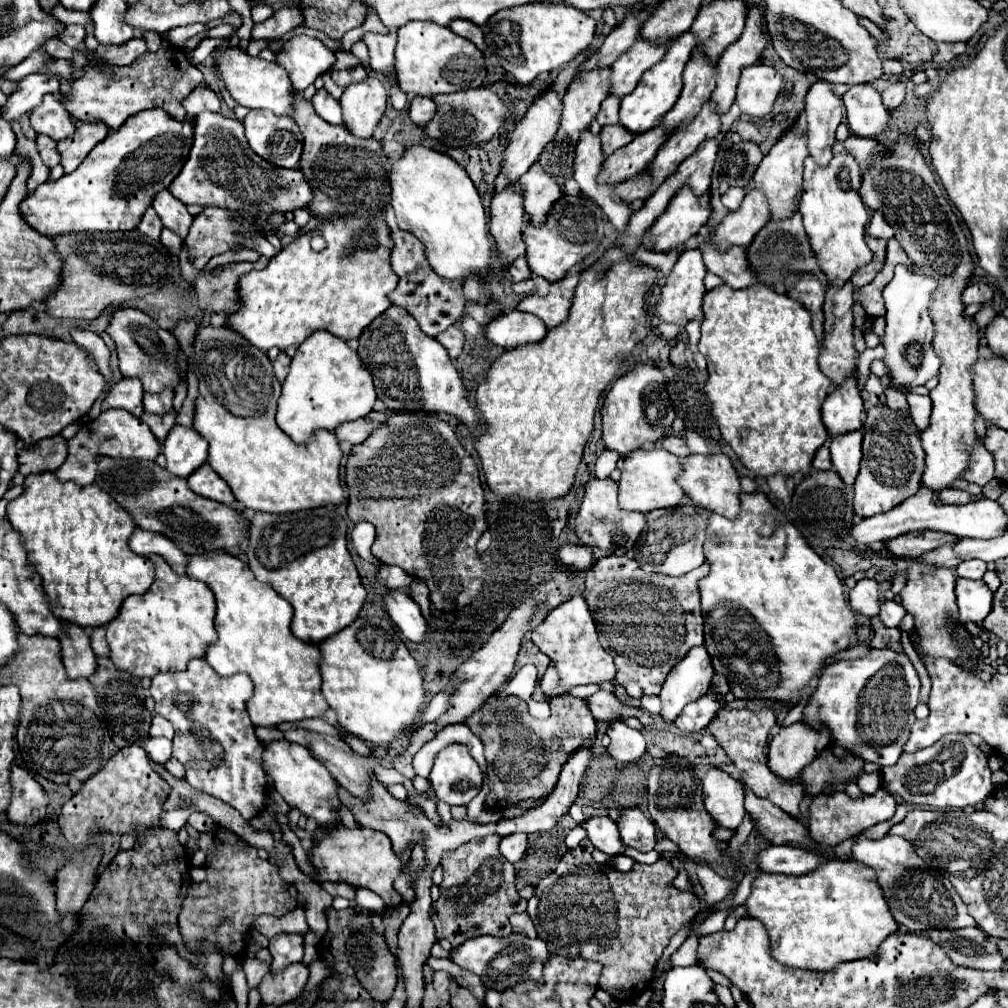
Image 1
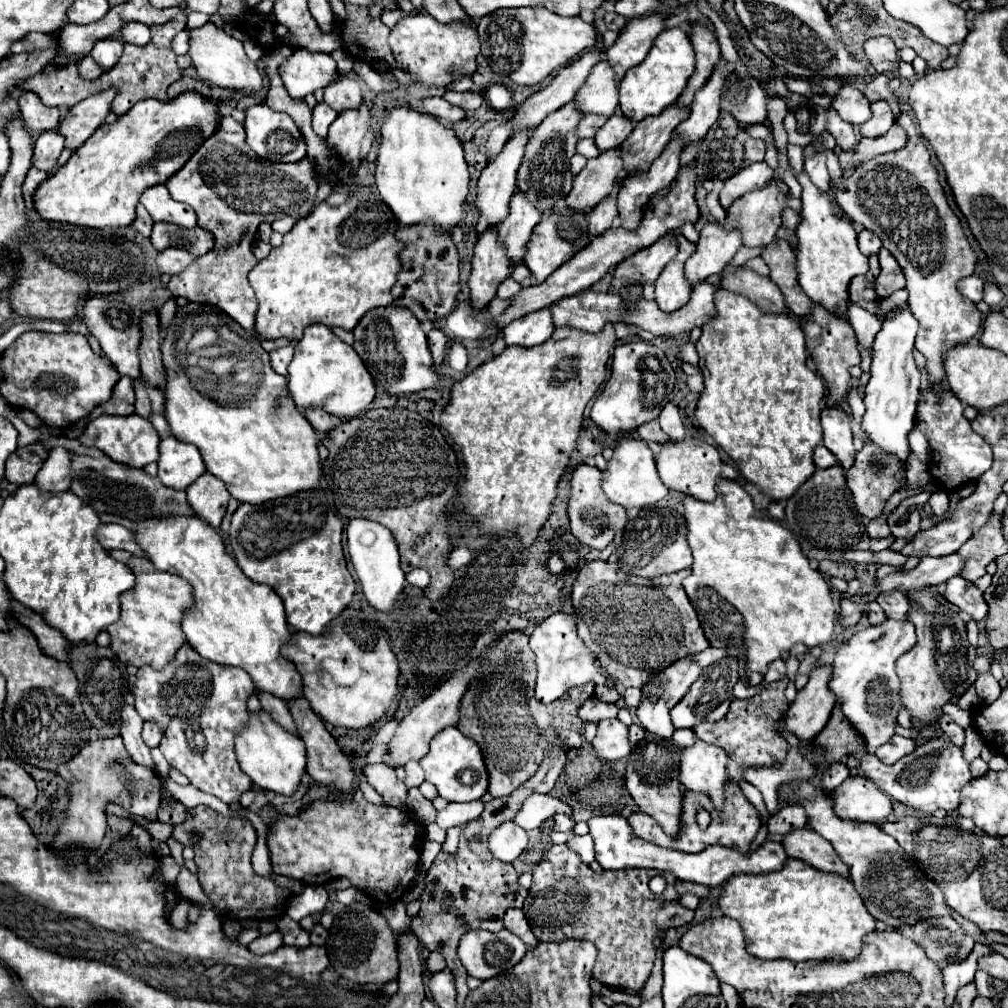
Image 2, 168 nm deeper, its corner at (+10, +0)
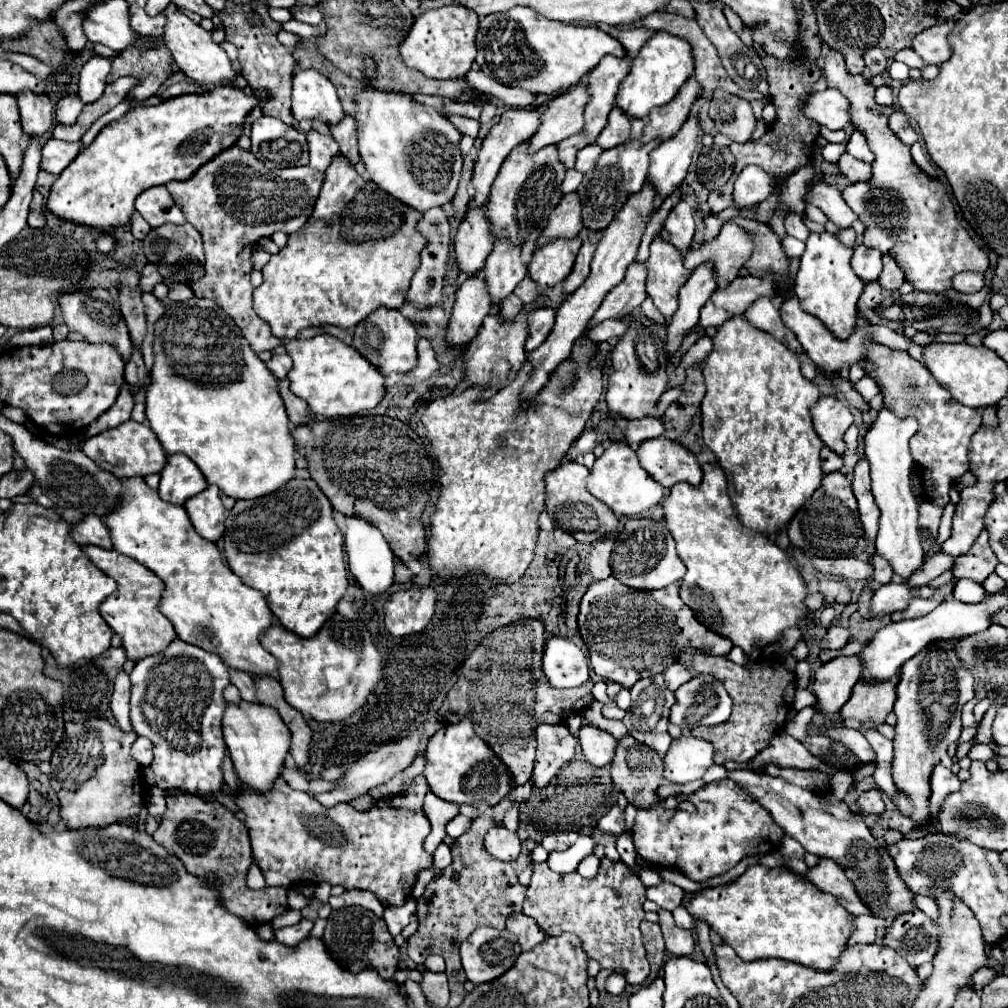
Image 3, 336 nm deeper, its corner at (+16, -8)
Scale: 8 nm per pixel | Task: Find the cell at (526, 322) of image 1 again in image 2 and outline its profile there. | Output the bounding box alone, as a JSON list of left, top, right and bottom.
[502,309,554,347]

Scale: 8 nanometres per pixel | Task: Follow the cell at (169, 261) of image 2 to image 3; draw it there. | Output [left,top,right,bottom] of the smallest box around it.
[138,263,162,291]

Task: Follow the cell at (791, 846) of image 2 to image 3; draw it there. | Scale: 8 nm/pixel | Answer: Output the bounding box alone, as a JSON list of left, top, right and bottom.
[806,859,872,915]

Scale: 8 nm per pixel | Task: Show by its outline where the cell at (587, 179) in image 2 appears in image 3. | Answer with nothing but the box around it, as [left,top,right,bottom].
[536,193,582,247]

